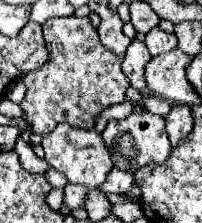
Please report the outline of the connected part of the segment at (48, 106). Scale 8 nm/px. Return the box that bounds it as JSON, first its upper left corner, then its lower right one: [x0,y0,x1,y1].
[21,16,129,136]

